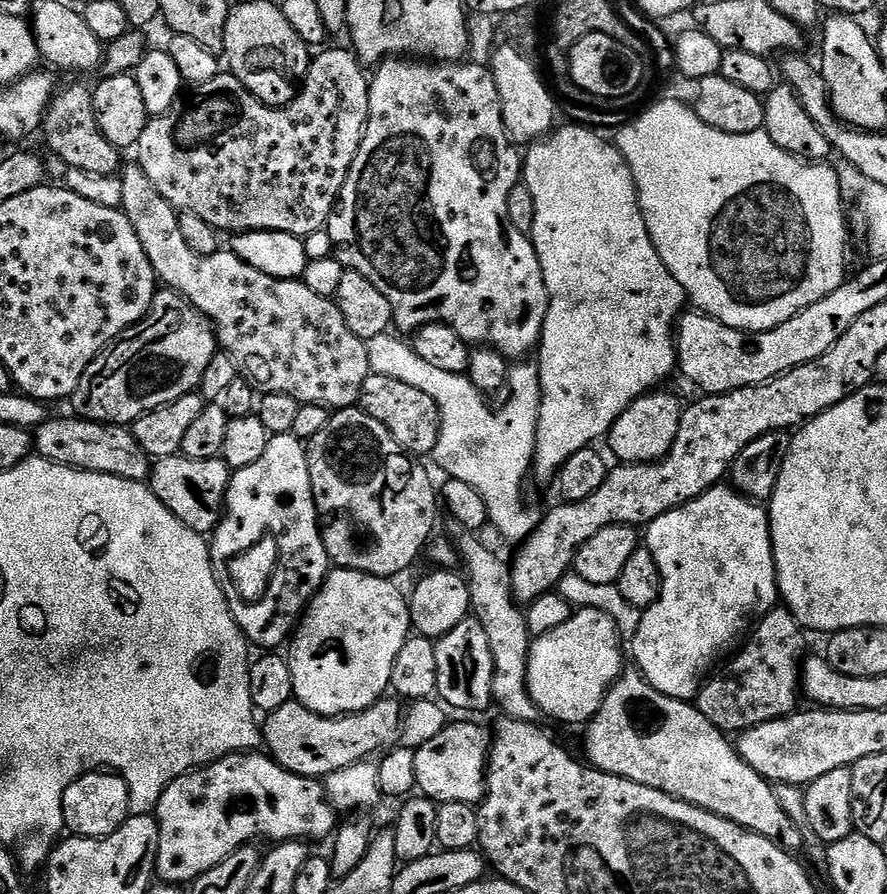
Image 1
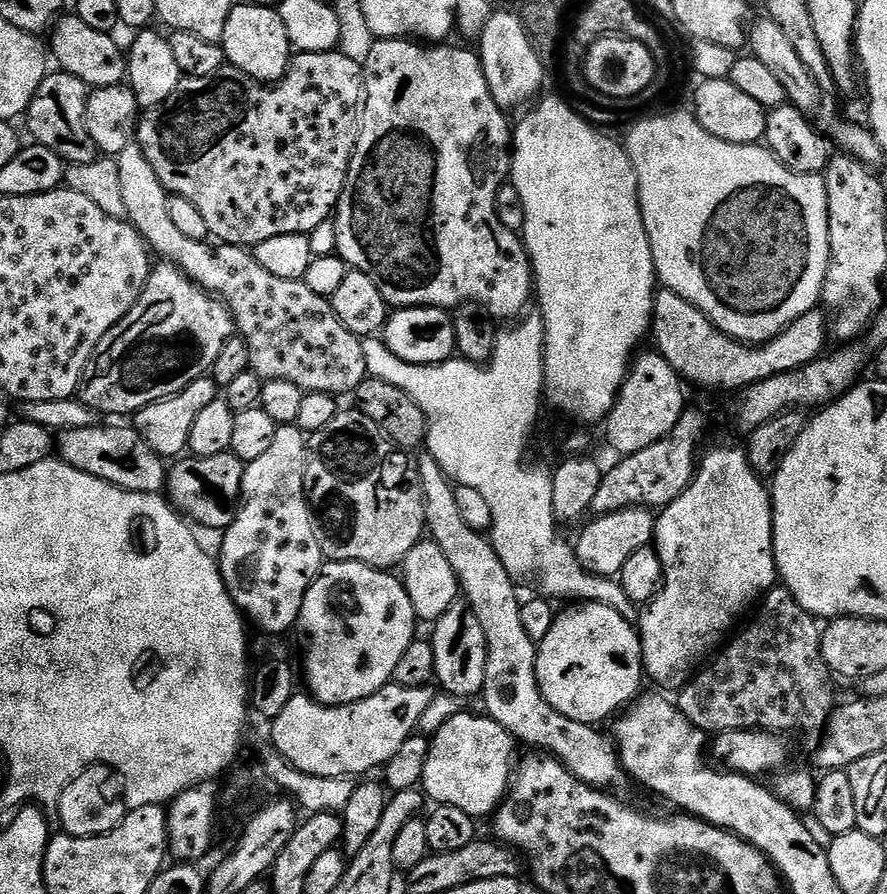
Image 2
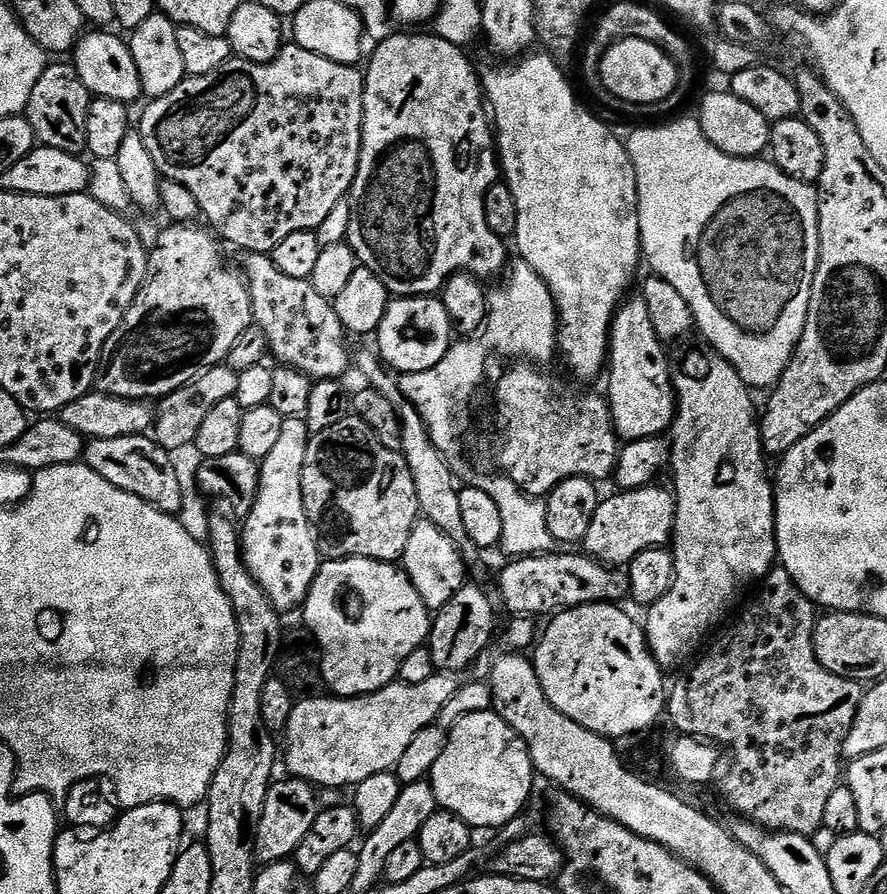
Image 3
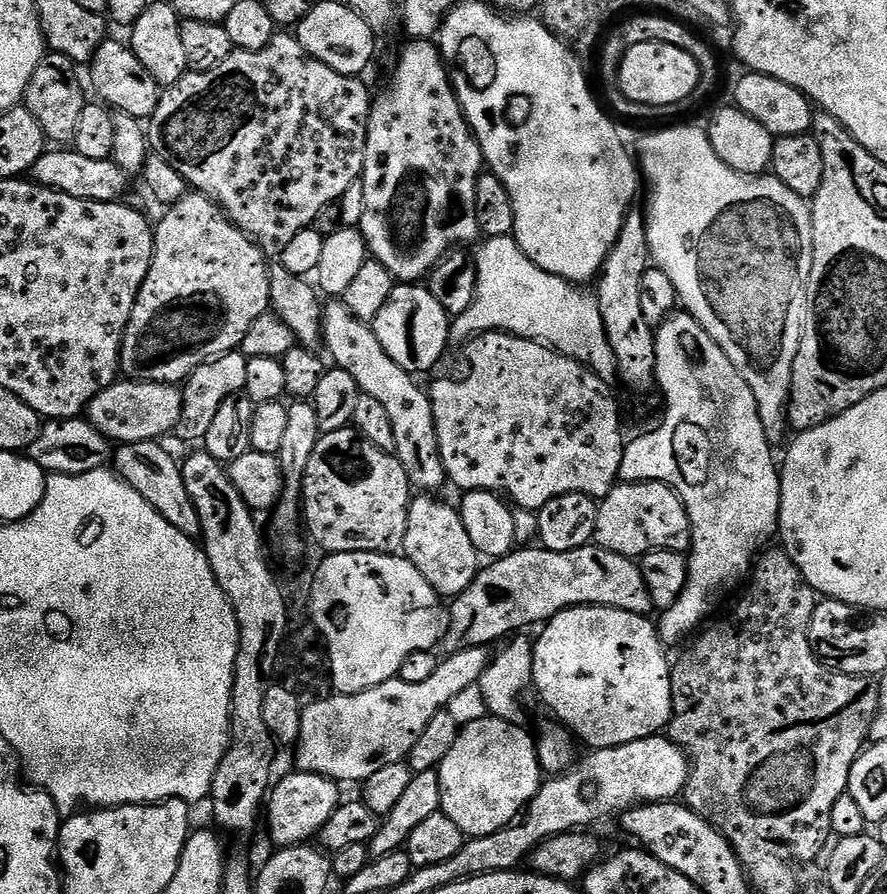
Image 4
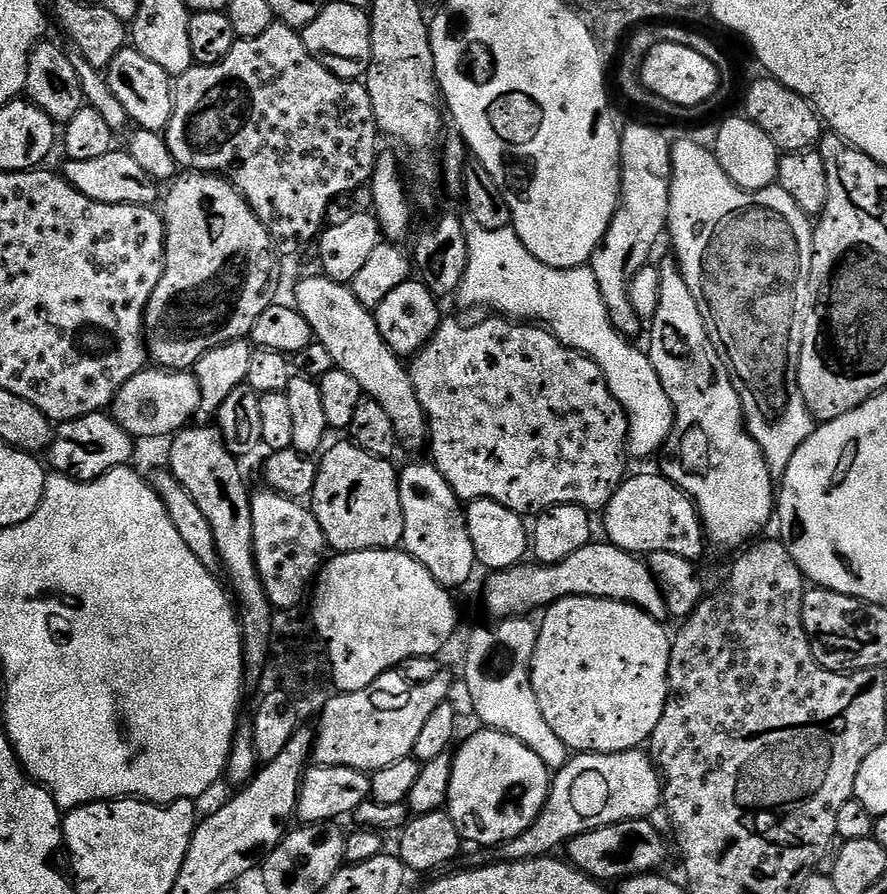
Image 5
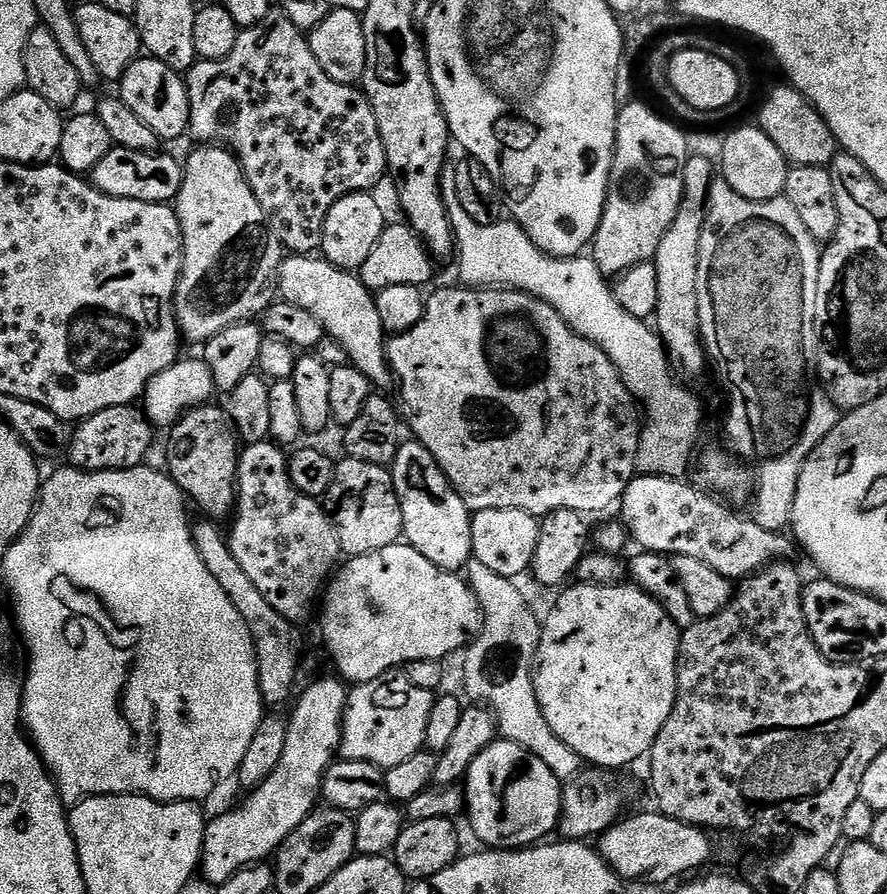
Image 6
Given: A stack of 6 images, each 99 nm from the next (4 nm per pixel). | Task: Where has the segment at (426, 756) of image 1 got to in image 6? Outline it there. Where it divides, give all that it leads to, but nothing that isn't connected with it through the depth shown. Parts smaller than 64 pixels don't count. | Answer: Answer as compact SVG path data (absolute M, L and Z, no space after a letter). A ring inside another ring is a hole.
M497 738L492 741L470 766L466 779L462 784L466 801L466 817L472 832L481 840L481 845L492 850L515 850L531 848L547 841L551 832L555 833L560 827L560 807L564 801L564 790L561 780L556 777L554 770L542 762L530 750L518 746L514 742Z

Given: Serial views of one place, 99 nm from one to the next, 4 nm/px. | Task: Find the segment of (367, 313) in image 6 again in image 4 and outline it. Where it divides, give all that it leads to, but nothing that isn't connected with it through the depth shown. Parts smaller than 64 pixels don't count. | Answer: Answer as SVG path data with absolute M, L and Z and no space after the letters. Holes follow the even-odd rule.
M332 298L324 304L324 339L323 347L328 347L327 355L332 355L331 363L346 370L354 382L358 382L361 392L370 394L370 398L382 405L386 414L390 414L390 423L394 425L395 455L406 470L406 478L413 489L420 494L436 494L446 484L448 475L442 462L438 446L438 434L434 422L432 398L415 384L413 373L402 370L374 334L374 330L363 320L354 318L344 305L343 299Z

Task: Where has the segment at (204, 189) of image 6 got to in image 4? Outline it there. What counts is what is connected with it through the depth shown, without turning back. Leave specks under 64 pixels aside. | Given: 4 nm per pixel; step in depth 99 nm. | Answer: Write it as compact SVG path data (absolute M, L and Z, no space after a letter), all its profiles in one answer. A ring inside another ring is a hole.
M186 194L165 212L168 213L161 218L160 224L158 220L155 225L156 253L124 331L120 371L129 380L179 385L207 360L237 351L242 338L246 338L246 330L250 330L250 325L263 312L269 311L272 303L270 260L252 237L237 228L209 196Z

